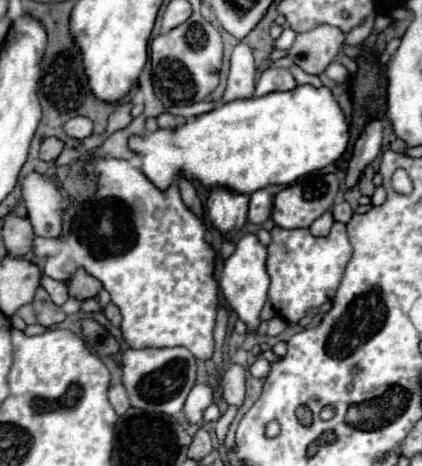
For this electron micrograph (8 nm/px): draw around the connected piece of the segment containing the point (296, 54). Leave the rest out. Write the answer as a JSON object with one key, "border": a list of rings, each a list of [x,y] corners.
{"border":[[[315,26],[315,30],[299,32],[287,56],[303,68],[307,74],[321,74],[333,62],[341,44],[345,42],[345,34],[335,26]]]}

